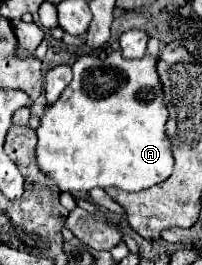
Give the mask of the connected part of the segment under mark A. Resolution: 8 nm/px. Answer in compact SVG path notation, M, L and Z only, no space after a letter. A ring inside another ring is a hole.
M113 51L105 59L95 57L95 55L81 55L75 61L71 83L65 87L65 91L61 93L61 97L55 103L47 105L45 115L41 117L41 123L39 123L39 129L37 129L37 137L39 137L37 163L39 163L39 169L43 171L43 175L47 175L47 179L55 181L61 191L65 191L65 193L87 193L93 187L101 187L101 189L117 187L117 189L123 189L123 191L143 191L143 189L149 189L149 187L153 187L153 185L157 185L161 181L165 181L171 175L171 171L173 171L173 155L171 155L171 143L169 143L169 139L165 135L167 107L163 103L163 89L161 89L161 81L157 77L157 71L155 71L155 63L157 63L157 57L151 57L151 55L145 55L143 59L127 61L127 59L121 57L121 51Z

